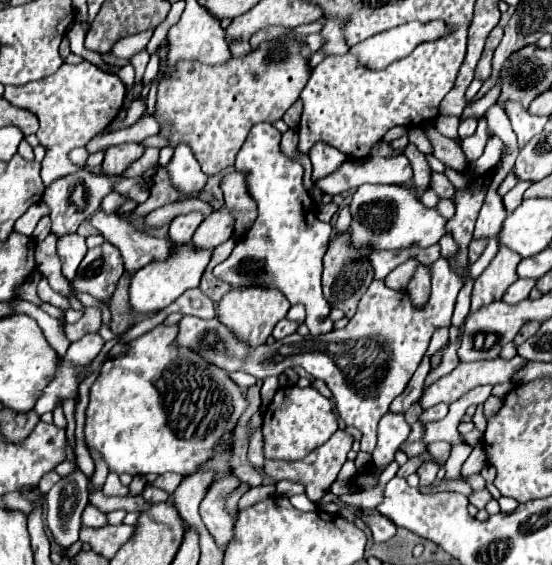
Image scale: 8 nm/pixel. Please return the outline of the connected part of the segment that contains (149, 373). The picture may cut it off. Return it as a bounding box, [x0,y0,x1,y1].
[84,326,246,476]

